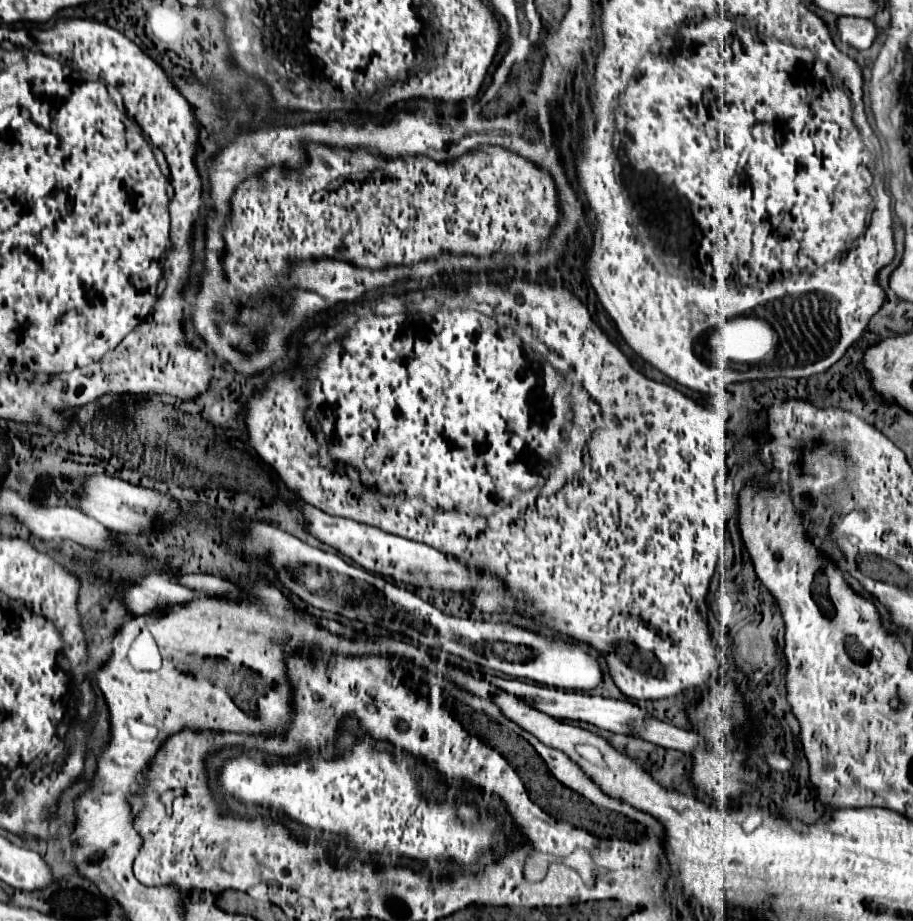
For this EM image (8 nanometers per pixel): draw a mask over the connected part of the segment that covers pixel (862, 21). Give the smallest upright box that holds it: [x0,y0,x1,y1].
[836,16,876,50]

